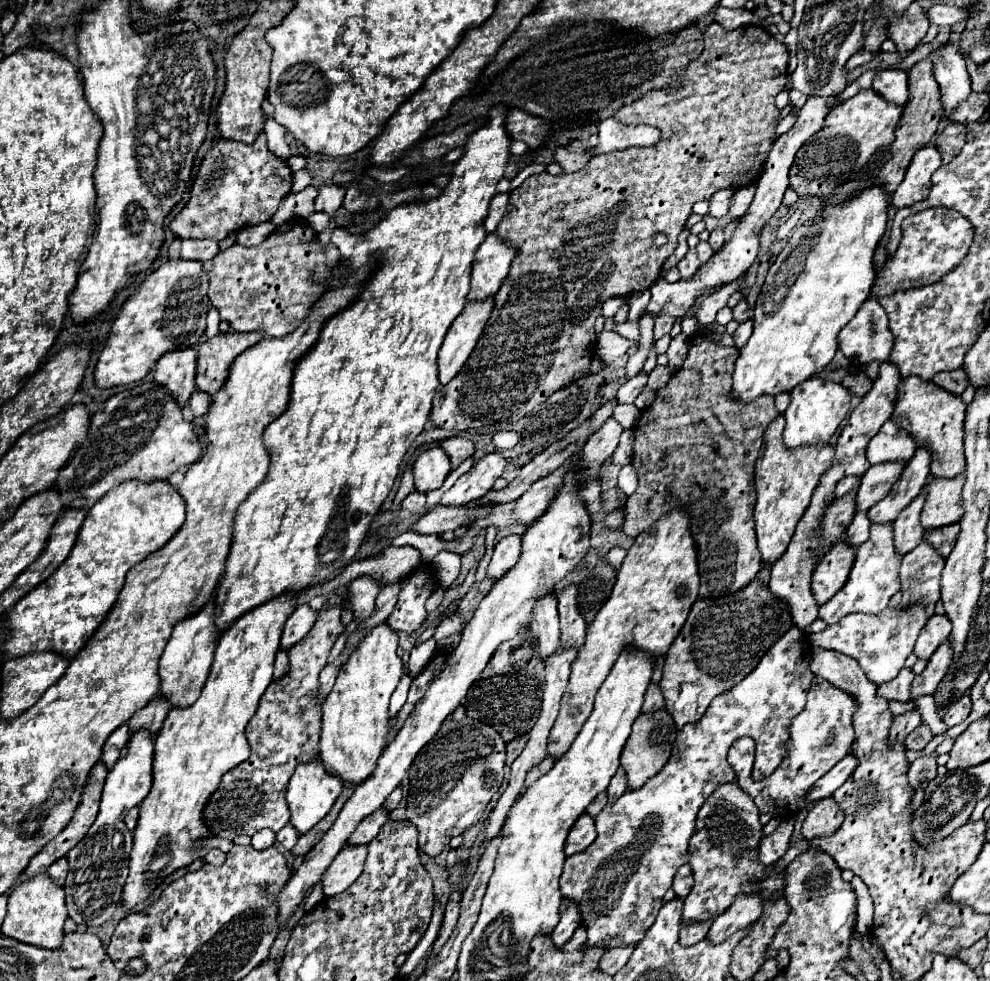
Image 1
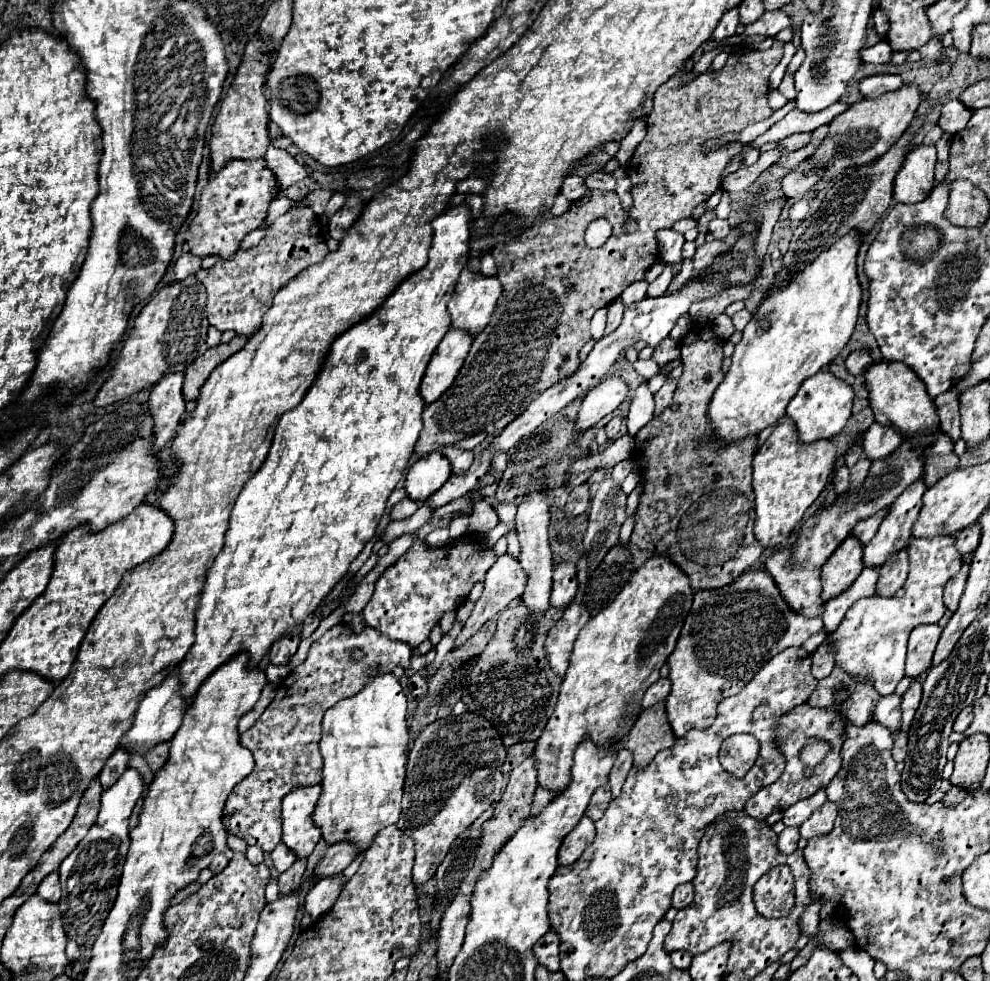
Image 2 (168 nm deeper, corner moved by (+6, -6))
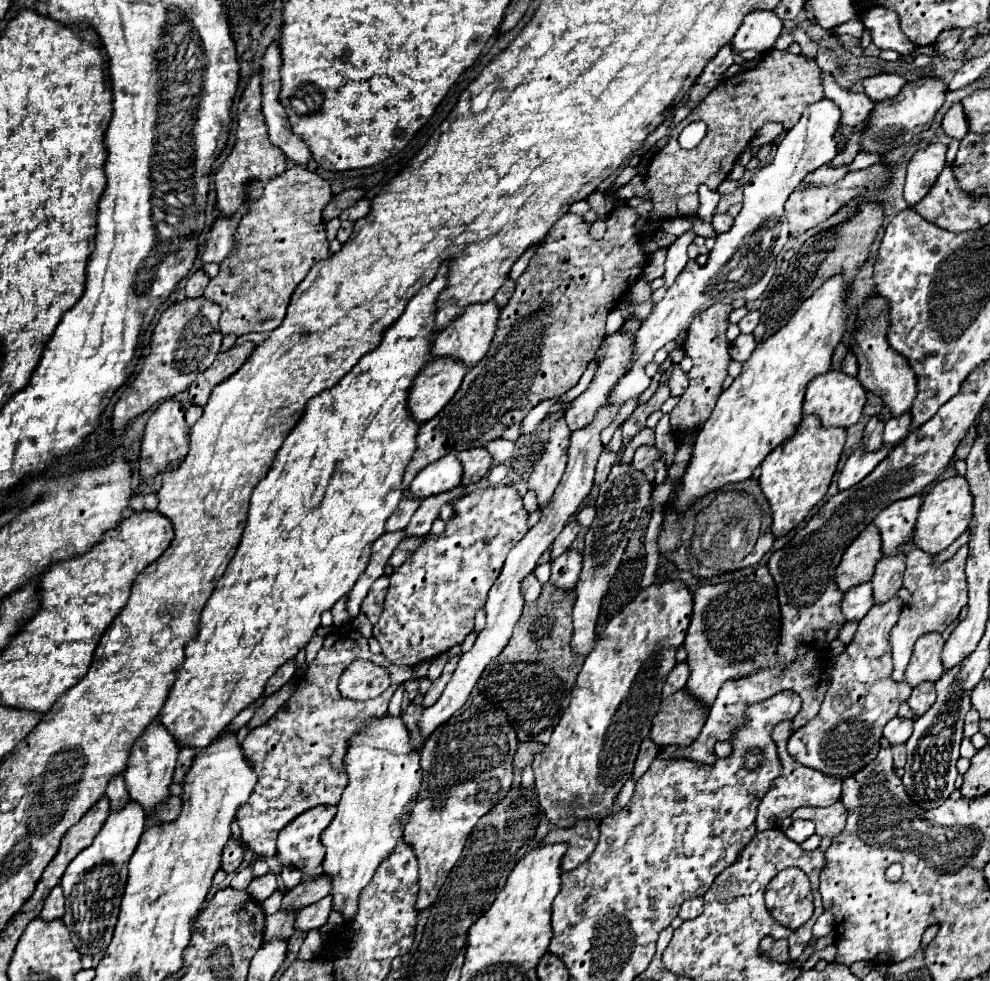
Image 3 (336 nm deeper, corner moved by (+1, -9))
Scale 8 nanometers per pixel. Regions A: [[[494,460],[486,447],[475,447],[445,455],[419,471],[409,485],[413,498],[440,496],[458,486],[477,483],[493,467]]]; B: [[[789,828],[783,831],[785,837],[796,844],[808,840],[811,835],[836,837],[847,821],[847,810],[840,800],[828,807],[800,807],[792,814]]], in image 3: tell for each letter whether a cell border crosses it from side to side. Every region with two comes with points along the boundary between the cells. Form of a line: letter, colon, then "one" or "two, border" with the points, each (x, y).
A: two, border (456, 453), (456, 457), (462, 467), (461, 485)
B: two, border (793, 819), (798, 817), (809, 819), (814, 825), (815, 833)

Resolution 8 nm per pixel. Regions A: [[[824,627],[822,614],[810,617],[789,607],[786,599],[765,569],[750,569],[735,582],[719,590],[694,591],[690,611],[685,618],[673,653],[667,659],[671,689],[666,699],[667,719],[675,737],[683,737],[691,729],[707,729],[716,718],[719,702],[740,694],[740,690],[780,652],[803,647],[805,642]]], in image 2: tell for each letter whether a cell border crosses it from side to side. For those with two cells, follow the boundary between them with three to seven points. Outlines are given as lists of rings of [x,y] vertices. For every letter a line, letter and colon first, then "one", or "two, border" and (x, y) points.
A: one

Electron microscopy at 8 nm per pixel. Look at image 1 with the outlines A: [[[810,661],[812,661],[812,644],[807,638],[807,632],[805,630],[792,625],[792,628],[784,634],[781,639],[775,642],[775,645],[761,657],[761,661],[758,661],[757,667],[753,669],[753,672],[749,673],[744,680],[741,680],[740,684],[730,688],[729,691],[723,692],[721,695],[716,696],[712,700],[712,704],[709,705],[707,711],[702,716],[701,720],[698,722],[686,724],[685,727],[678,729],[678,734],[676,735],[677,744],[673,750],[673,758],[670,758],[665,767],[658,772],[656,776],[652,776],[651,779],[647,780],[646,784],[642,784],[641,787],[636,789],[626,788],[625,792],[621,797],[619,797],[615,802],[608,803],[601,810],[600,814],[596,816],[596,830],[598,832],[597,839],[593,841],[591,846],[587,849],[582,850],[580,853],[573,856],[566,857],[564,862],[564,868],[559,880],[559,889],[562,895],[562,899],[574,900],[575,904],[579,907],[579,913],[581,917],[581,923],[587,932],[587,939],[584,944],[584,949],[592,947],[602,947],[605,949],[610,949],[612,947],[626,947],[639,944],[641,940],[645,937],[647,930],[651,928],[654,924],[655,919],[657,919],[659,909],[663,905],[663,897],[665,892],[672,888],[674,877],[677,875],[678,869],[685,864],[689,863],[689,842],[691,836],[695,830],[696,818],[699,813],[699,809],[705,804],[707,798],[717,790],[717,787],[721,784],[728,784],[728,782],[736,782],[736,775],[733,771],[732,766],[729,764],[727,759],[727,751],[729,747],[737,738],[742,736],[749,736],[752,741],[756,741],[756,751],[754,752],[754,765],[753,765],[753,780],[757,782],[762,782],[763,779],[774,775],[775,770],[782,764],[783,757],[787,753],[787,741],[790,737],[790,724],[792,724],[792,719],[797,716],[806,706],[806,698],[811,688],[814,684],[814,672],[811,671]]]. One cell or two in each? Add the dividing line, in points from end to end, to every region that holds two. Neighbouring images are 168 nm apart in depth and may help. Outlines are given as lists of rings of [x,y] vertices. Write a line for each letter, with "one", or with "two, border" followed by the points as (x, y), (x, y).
A: one

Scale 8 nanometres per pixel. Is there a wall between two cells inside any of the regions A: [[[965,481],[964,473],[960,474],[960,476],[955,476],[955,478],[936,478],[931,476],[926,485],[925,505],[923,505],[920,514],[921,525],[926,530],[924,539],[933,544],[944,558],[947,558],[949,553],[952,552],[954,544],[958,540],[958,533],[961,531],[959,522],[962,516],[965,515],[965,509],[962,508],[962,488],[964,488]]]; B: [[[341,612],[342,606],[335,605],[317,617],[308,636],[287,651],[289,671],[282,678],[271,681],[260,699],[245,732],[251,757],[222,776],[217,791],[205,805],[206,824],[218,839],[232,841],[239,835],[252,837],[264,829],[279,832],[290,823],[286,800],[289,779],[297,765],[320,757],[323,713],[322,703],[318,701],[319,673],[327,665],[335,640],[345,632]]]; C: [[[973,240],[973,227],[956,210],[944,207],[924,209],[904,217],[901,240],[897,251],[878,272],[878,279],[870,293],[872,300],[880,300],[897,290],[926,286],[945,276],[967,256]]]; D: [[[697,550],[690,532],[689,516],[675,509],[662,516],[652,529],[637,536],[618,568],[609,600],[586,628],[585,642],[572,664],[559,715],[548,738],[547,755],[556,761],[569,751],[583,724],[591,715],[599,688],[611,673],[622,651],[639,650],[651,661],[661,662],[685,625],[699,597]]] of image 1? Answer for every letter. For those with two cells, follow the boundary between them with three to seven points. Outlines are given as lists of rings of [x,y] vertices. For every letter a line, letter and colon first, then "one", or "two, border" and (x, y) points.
A: two, border (958, 523), (934, 527), (926, 531)
B: one
C: one
D: one

